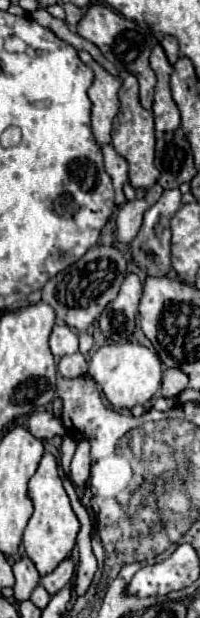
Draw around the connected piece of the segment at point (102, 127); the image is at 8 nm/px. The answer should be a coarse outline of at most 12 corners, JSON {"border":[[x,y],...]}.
{"border":[[88,52],[80,60],[96,74],[88,90],[92,132],[110,144],[112,120],[120,108],[122,80],[108,74]]}

